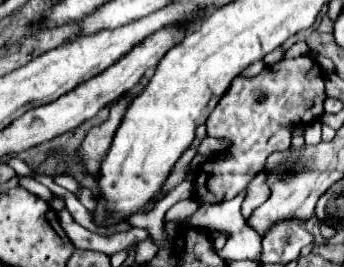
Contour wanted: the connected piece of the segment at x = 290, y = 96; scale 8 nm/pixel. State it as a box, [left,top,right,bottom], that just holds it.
[195,56,325,206]

